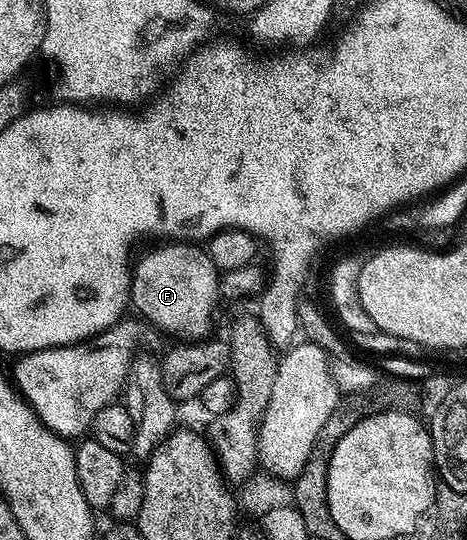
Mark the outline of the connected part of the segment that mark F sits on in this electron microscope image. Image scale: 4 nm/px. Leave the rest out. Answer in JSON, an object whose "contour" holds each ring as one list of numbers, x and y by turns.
{"contour":[[165,240,162,246,153,246,141,259,131,266,129,297,132,309,137,309,147,321,161,330,193,330,201,326,213,314,213,305,219,302,219,271,211,264,208,249,189,240]]}

